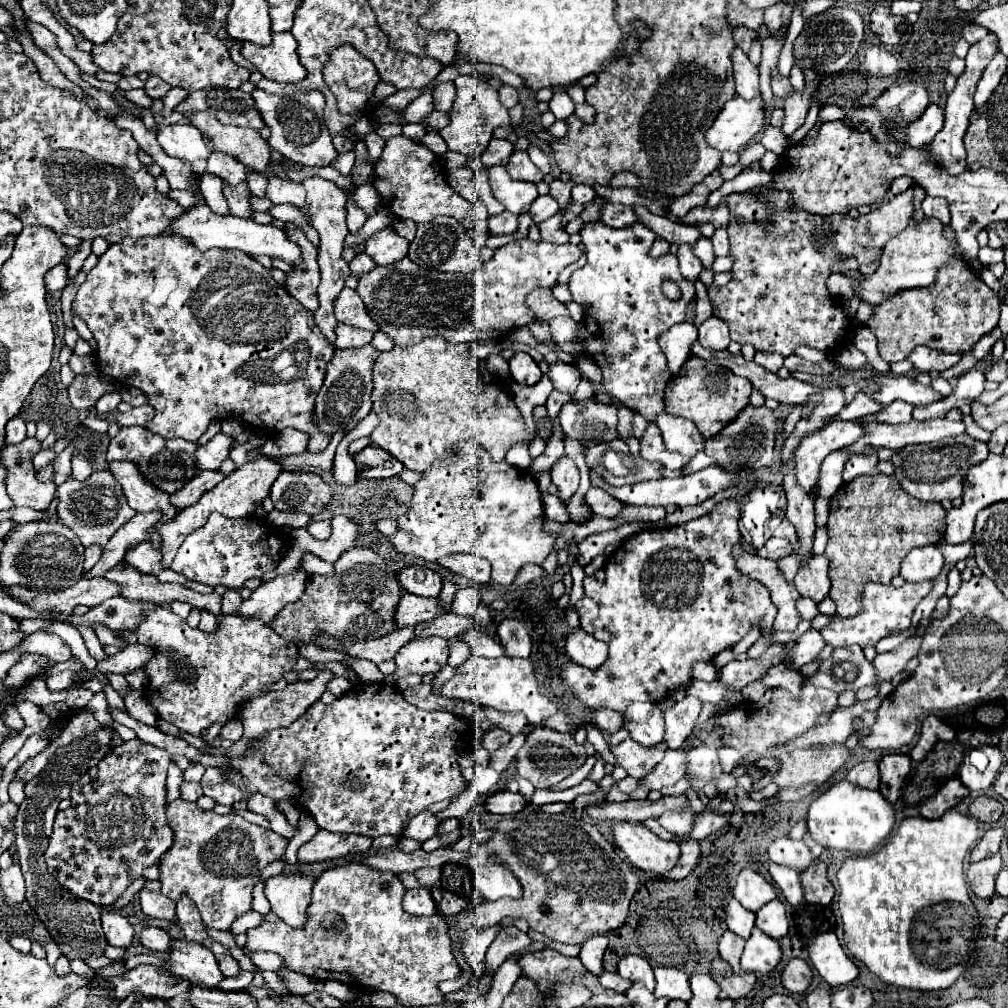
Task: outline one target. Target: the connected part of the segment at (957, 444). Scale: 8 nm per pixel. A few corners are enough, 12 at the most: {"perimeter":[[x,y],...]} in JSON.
{"perimeter":[[970,437],[910,445],[890,461],[920,501],[962,497],[988,445]]}

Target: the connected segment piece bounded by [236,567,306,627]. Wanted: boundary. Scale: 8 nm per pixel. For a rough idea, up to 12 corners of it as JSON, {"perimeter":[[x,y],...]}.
{"perimeter":[[306,573],[278,575],[252,591],[236,615],[272,627],[304,593]]}

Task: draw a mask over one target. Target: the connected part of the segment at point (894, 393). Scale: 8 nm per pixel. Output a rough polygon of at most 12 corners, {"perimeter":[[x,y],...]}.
{"perimeter":[[910,377],[874,379],[880,391],[864,393],[886,405],[902,399],[912,405],[930,405],[944,399],[932,387]]}

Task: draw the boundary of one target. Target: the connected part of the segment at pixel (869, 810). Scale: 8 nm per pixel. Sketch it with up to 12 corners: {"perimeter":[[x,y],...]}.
{"perimeter":[[842,779],[812,801],[822,847],[870,853],[894,827],[892,805]]}

